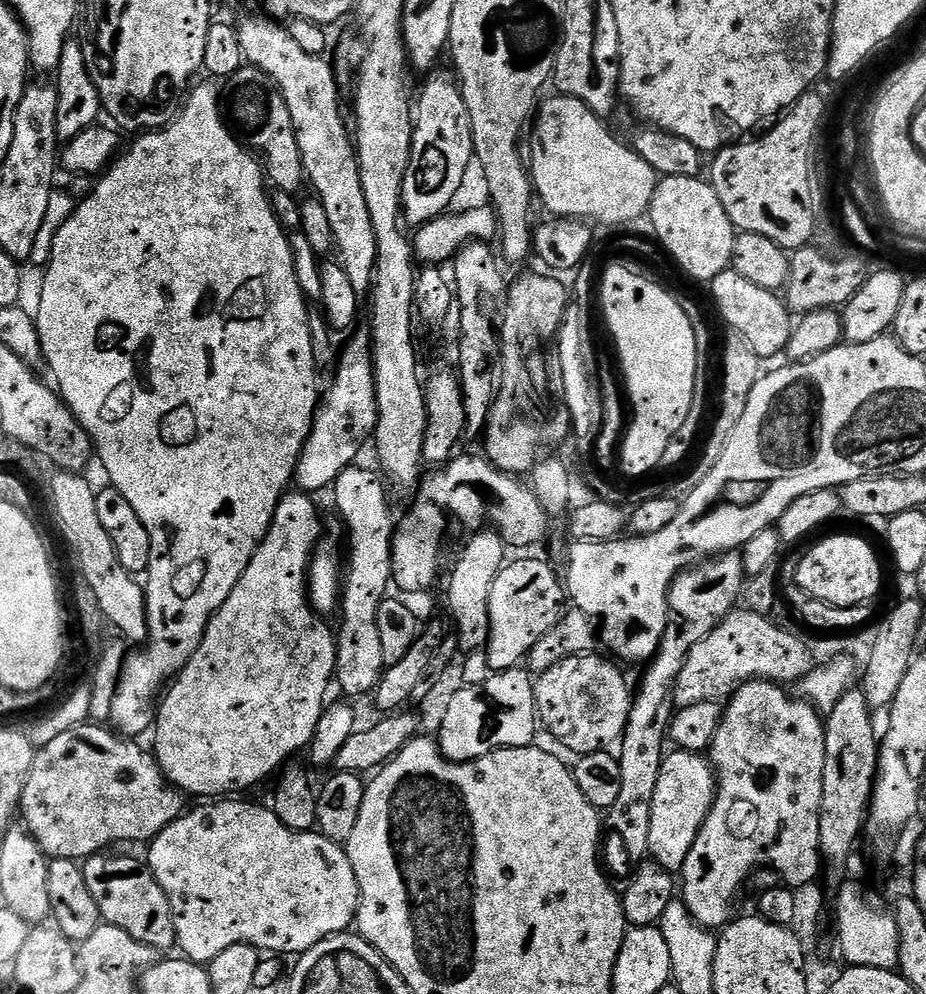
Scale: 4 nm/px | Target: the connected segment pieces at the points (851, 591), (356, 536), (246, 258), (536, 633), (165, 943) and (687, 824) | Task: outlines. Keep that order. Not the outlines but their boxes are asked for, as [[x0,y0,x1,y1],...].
[[794,536,884,608],[332,464,396,698],[34,83,318,738],[486,560,566,674],[82,854,177,950],[648,750,716,874]]

